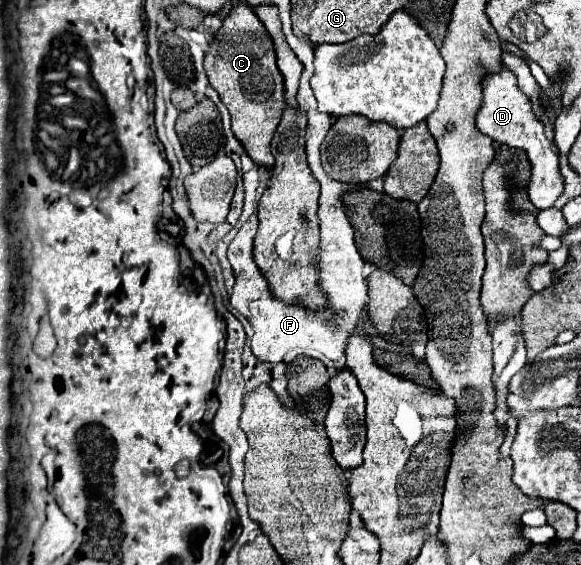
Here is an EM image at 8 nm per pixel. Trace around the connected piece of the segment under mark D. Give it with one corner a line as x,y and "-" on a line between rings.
502,67
500,73
488,75
484,79
484,99
476,115
476,127
480,133
492,137
496,143
502,145
506,143
508,147
520,147
528,153
528,159
534,167
534,177
528,183
528,197
534,203
534,207
552,207
554,201
564,191
558,153
554,149
554,143
548,141
544,125
534,117
528,97
518,89
514,75
506,67

